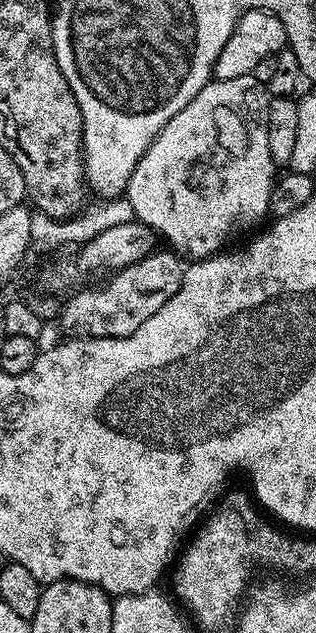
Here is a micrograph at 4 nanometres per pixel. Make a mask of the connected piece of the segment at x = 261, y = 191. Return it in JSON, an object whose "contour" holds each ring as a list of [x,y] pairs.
{"contour":[[[253,75],[223,81],[211,79],[183,109],[176,111],[176,115],[172,115],[172,119],[168,119],[168,123],[164,123],[164,127],[158,132],[156,139],[148,147],[148,151],[144,151],[140,163],[136,163],[132,175],[126,183],[124,194],[124,201],[130,204],[130,209],[134,212],[131,214],[153,229],[163,242],[166,240],[170,244],[167,246],[173,247],[179,254],[190,259],[213,257],[214,254],[223,252],[225,245],[222,244],[229,239],[230,233],[236,232],[237,229],[250,229],[253,225],[260,224],[265,217],[267,219],[270,213],[270,196],[276,180],[276,166],[272,159],[272,151],[268,151],[268,103],[270,99],[267,86]]]}

